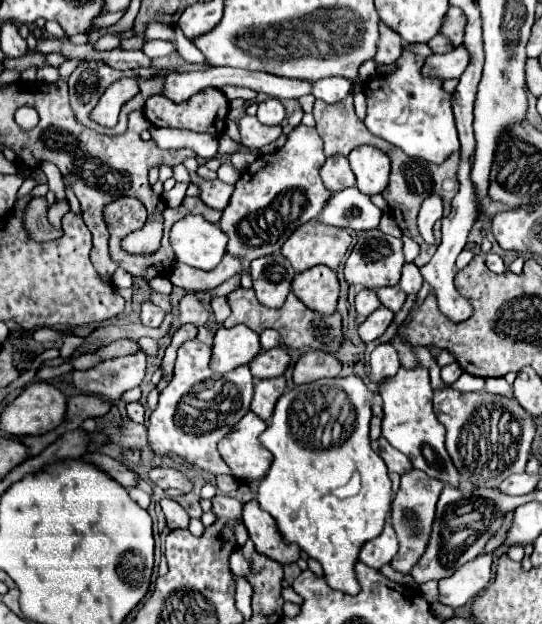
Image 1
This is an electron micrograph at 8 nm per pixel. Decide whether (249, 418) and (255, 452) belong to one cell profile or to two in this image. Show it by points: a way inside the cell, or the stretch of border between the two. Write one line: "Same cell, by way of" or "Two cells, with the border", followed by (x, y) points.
Same cell, by way of (247, 436)

